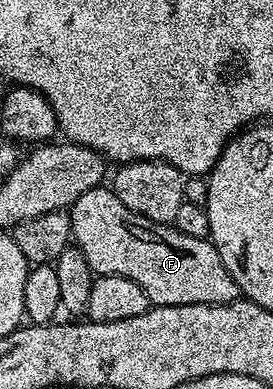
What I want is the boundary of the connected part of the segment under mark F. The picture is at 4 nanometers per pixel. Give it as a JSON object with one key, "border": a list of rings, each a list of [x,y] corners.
{"border":[[[101,184],[90,188],[90,192],[82,192],[78,200],[70,207],[72,219],[72,242],[86,258],[92,273],[96,276],[126,276],[126,280],[134,280],[142,292],[146,292],[152,306],[181,306],[182,304],[226,304],[235,302],[241,297],[238,284],[234,284],[234,276],[226,272],[226,264],[222,264],[222,256],[218,256],[216,247],[208,238],[186,236],[186,232],[178,232],[175,225],[166,222],[151,222],[146,216],[138,216],[138,212],[130,212],[118,196],[107,185]]]}

